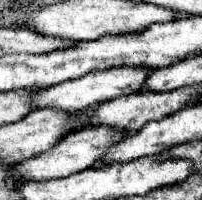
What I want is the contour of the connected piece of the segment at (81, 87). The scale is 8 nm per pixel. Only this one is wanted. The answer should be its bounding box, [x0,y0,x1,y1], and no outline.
[34,68,152,112]

